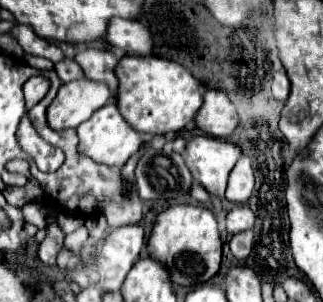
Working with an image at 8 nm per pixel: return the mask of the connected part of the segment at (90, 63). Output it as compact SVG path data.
M88 48L76 54L76 62L84 70L84 78L92 82L106 82L106 86L112 92L112 100L116 102L116 90L118 90L118 80L114 76L114 66L118 58L108 52L108 50L98 50L98 48Z

